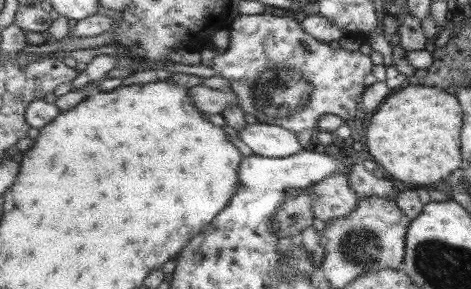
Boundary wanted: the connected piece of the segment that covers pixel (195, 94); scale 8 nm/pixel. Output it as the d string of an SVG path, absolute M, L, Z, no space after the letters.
M201 84L188 88L188 94L201 112L207 112L215 119L219 119L228 106L239 102L238 96L232 89L213 89Z

